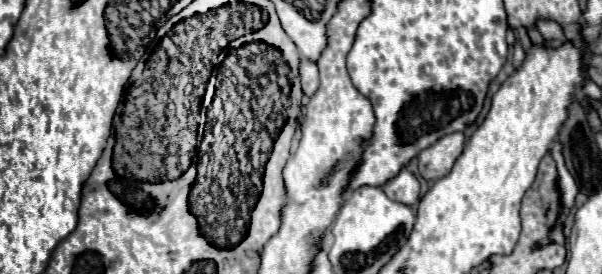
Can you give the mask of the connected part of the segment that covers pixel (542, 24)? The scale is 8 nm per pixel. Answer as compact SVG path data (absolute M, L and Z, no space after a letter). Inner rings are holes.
M539 18L537 28L543 34L543 38L561 38L561 26L555 20L549 18Z

